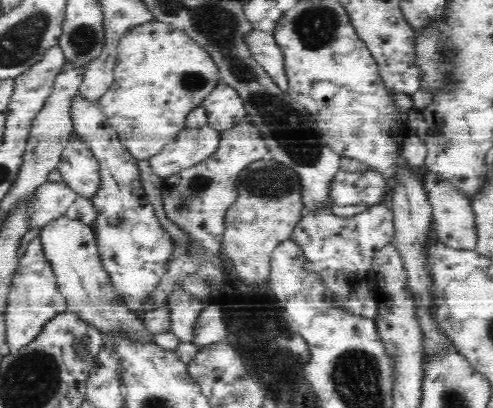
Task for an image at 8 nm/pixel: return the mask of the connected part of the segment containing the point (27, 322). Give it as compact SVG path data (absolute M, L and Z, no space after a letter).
M39 236L30 240L25 252L20 259L18 272L14 276L14 286L7 301L4 349L12 354L34 342L46 324L67 311L67 303L58 291L56 277L43 254Z

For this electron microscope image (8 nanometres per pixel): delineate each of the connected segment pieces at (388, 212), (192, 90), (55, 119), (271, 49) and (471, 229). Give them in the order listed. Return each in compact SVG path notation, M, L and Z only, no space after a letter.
M388 201L373 204L353 217L330 213L305 214L291 238L303 245L310 262L310 271L322 275L324 283L336 295L337 304L356 314L376 319L379 310L373 290L368 284L371 265L377 252L394 236L394 213Z
M152 20L131 27L119 38L114 84L99 100L122 144L137 160L158 154L187 126L186 119L218 83L219 68L184 31Z
M66 61L60 72L56 74L52 86L52 93L48 96L46 102L37 112L33 120L18 180L14 183L11 192L1 200L2 219L4 219L4 214L14 206L14 202L20 196L24 196L24 194L28 194L32 190L37 190L37 187L47 181L46 176L60 162L61 154L68 139L76 135L72 118L72 105L74 99L79 94L83 74L84 68L70 61Z
M248 30L242 36L251 56L264 67L264 70L272 76L277 84L287 90L288 77L285 71L284 51L276 42L275 35L267 34L261 30Z
M432 173L427 174L424 187L433 206L436 242L454 250L474 249L477 232L471 202Z

